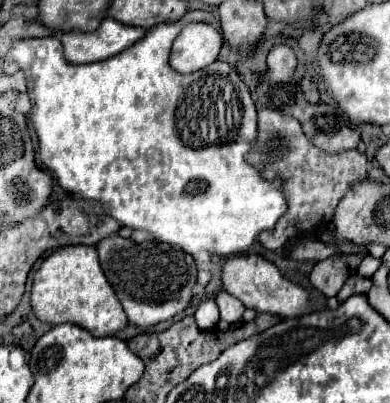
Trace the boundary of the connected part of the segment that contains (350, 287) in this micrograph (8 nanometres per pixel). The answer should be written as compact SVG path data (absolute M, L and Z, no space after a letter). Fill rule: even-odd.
M353 273L347 283L341 287L341 291L337 293L339 303L343 303L345 299L349 299L351 295L359 295L359 293L367 293L371 289L371 279L369 277L361 277L357 273Z

